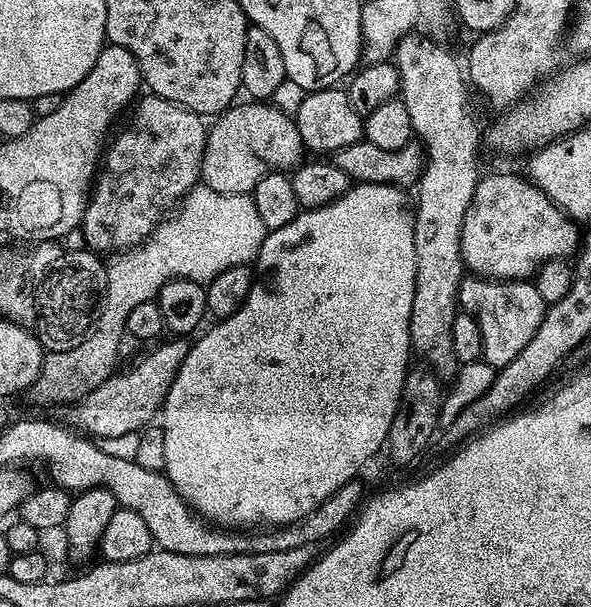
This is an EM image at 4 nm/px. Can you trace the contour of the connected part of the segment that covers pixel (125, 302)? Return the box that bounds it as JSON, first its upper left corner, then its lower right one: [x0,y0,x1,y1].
[28,185,267,409]

